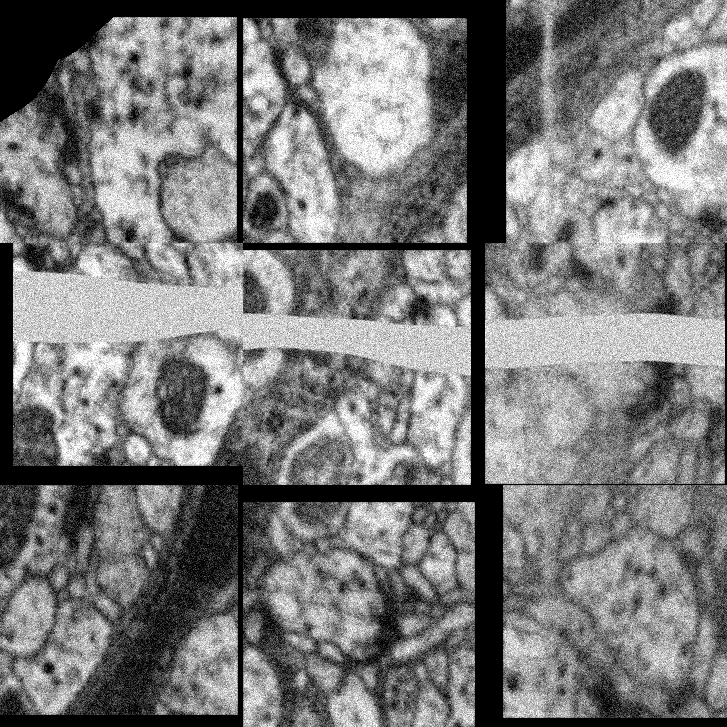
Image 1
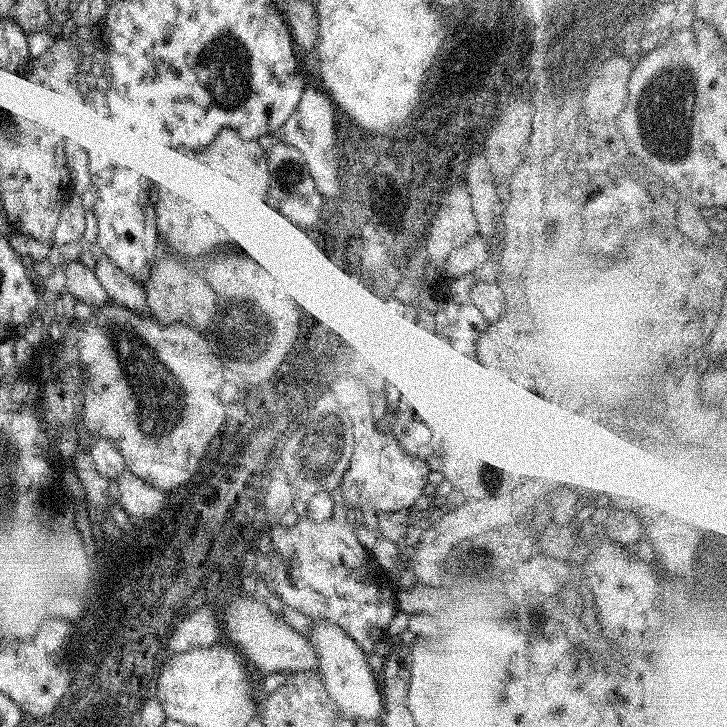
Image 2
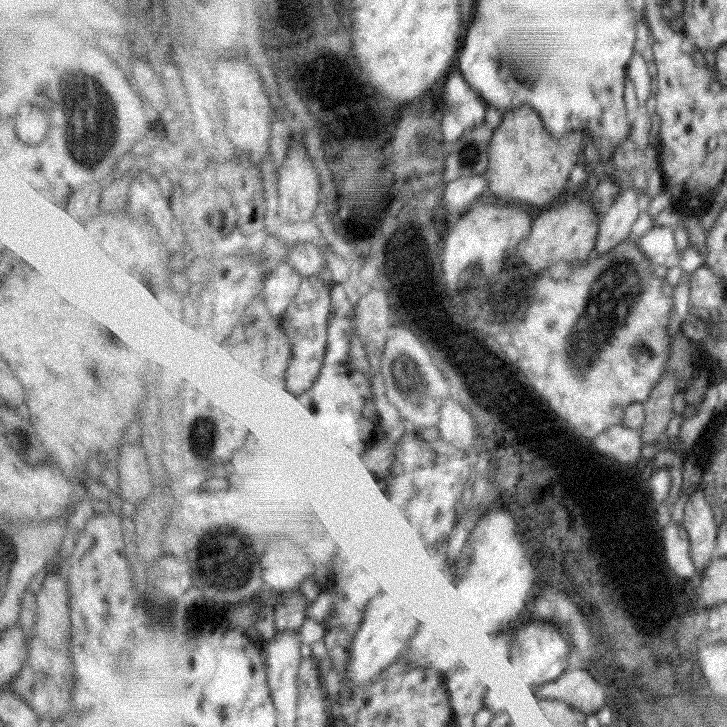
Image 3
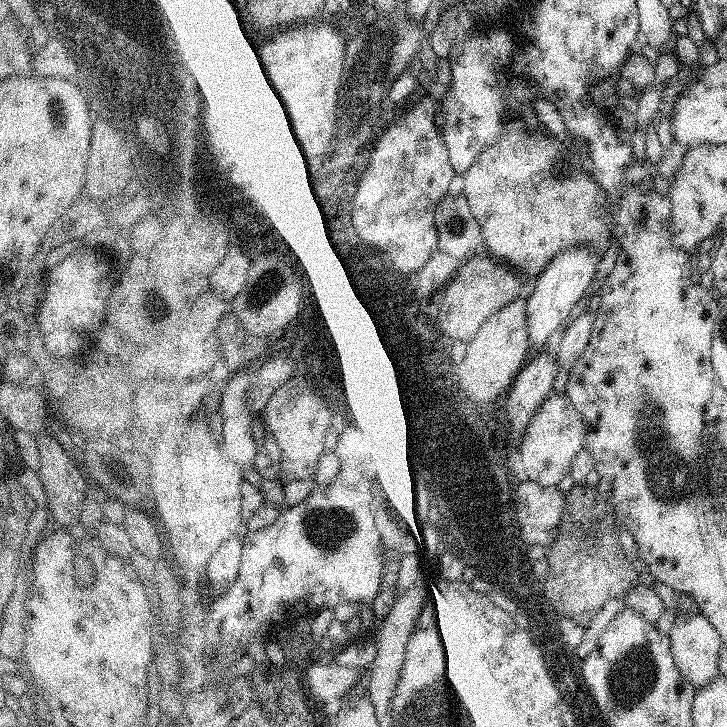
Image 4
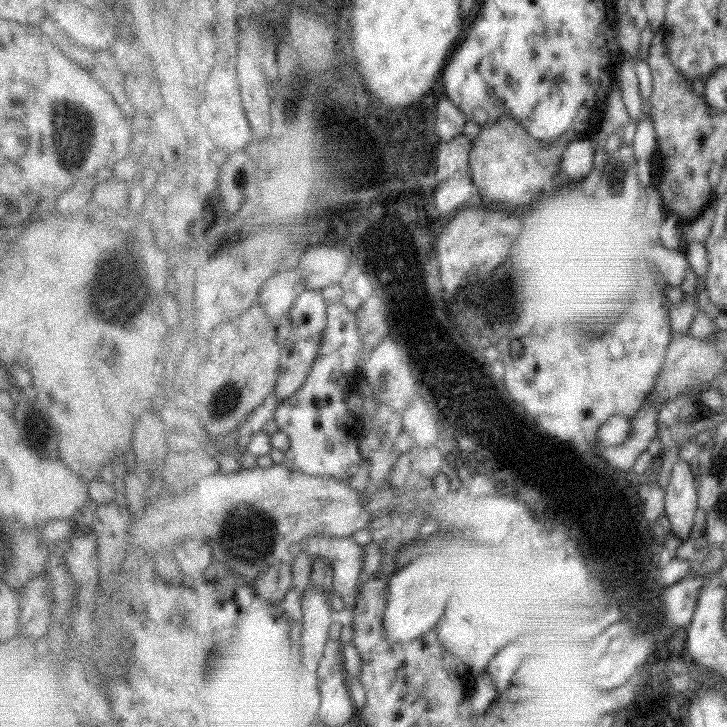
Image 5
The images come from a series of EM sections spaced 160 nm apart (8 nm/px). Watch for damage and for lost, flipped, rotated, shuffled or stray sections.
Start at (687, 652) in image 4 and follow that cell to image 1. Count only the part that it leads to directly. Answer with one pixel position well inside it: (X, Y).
(21, 629)

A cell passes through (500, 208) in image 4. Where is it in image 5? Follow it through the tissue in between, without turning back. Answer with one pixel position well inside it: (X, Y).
(510, 168)

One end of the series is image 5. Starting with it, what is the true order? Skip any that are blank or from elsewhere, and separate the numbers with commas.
5, 3, 2, 1, 4

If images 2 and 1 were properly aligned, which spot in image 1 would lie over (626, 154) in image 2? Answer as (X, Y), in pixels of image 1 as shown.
(632, 160)

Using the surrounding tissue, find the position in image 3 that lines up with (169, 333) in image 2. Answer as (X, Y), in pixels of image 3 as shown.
(561, 297)

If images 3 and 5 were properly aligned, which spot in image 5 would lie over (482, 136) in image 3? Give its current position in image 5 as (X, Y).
(460, 158)

